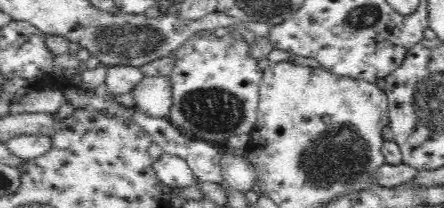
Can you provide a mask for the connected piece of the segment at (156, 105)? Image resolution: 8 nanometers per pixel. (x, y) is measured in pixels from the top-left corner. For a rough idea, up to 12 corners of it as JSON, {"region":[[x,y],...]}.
{"region":[[144,76],[132,93],[134,105],[153,117],[167,117],[167,77]]}

